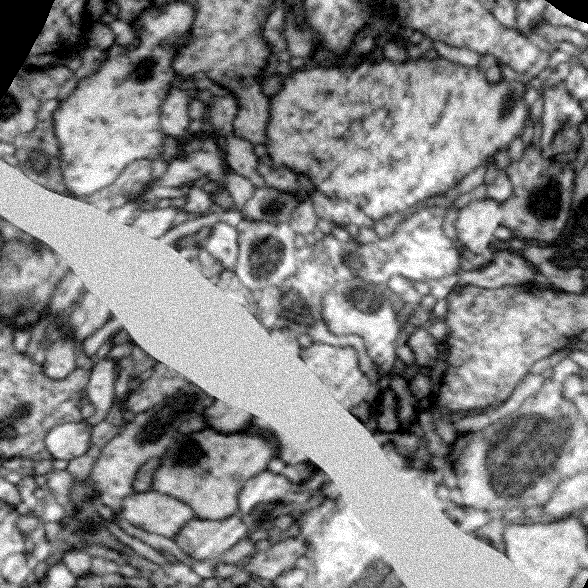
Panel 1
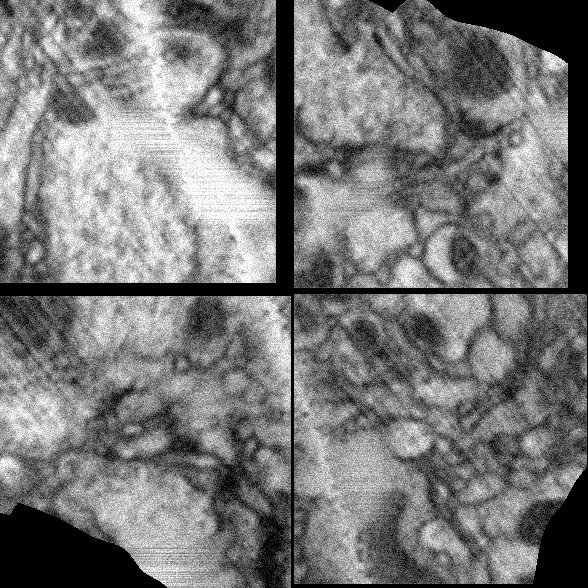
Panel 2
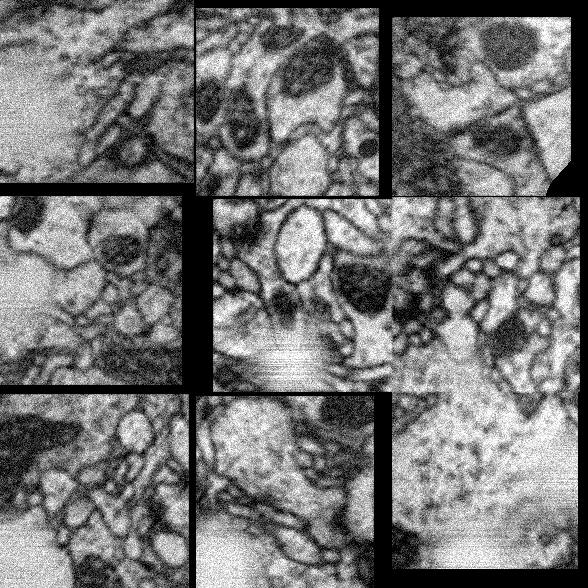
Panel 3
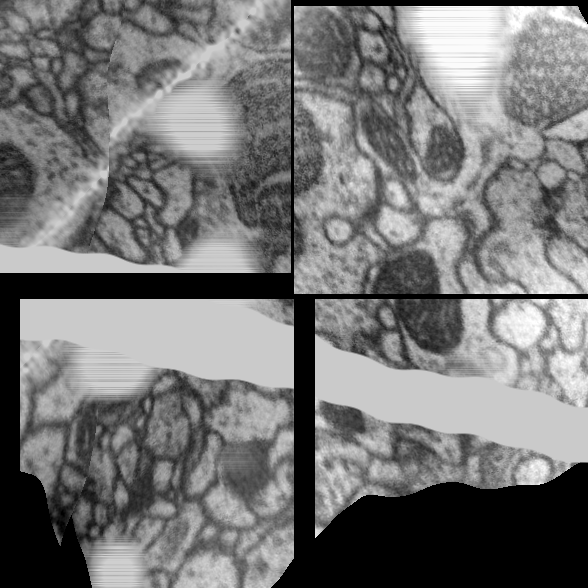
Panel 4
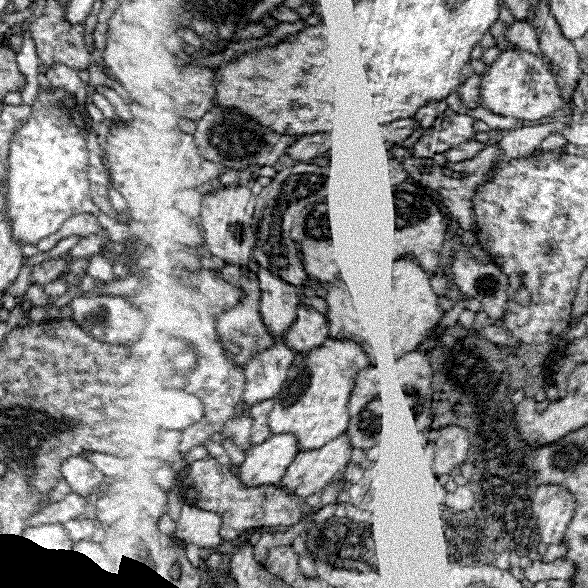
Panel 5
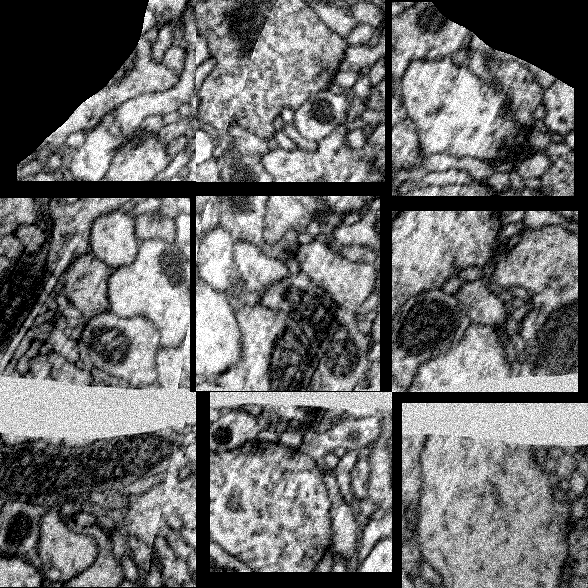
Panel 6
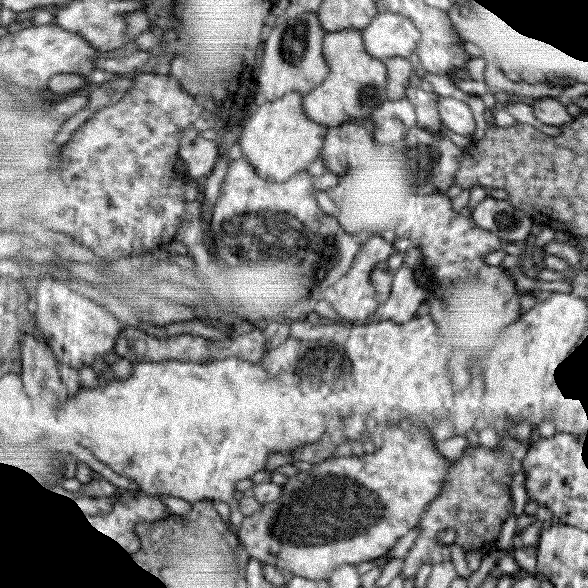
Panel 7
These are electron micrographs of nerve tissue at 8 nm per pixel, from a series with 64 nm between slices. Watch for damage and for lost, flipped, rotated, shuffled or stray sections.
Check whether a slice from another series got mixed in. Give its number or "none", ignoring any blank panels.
4

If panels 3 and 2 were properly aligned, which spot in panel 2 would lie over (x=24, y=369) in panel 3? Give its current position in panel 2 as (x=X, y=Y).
(x=571, y=403)

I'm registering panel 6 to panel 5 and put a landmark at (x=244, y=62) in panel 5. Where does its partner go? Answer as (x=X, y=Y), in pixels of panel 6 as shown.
(x=502, y=349)

